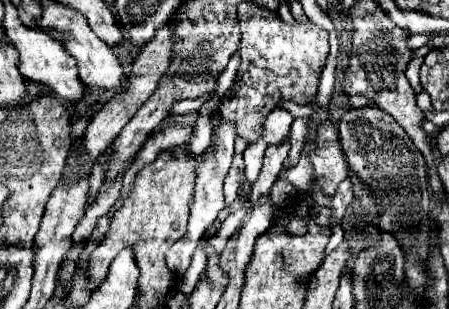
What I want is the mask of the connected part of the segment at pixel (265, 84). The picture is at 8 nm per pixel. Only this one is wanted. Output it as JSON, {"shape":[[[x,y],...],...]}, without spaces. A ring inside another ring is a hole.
{"shape":[[[256,12],[256,14],[250,14],[250,18],[240,22],[242,42],[240,42],[240,66],[236,72],[238,86],[230,94],[230,98],[222,100],[218,110],[222,120],[236,124],[236,134],[248,140],[246,142],[248,146],[262,136],[262,122],[266,120],[268,112],[272,112],[280,102],[288,100],[298,106],[310,106],[314,102],[318,82],[320,82],[320,72],[328,58],[328,32],[320,30],[316,24],[294,24],[294,26],[284,24],[278,16],[270,16],[274,12],[264,12],[264,14],[266,16],[260,16],[260,12]]]}

